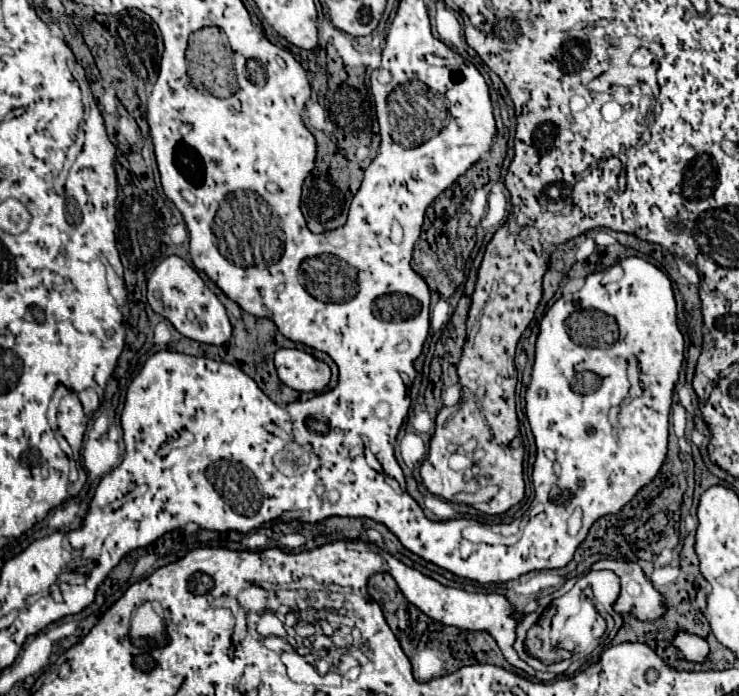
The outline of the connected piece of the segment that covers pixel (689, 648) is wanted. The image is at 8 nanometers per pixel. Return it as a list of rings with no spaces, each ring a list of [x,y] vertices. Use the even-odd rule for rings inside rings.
[[[686,631],[676,633],[674,645],[682,651],[682,655],[684,655],[688,661],[702,663],[702,661],[708,657],[708,643],[706,643],[702,637],[690,635],[690,633],[686,633]]]

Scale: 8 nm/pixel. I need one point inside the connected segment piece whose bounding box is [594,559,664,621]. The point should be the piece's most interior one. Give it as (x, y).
(638, 597)

